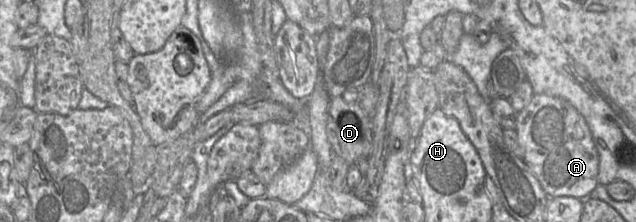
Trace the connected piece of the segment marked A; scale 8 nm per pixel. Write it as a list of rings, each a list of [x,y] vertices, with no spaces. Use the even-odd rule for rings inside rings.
[[[535,94],[531,102],[518,111],[515,131],[521,158],[549,197],[570,196],[582,200],[591,198],[589,197],[591,192],[599,184],[597,179],[599,155],[586,120],[570,102],[557,96]]]

